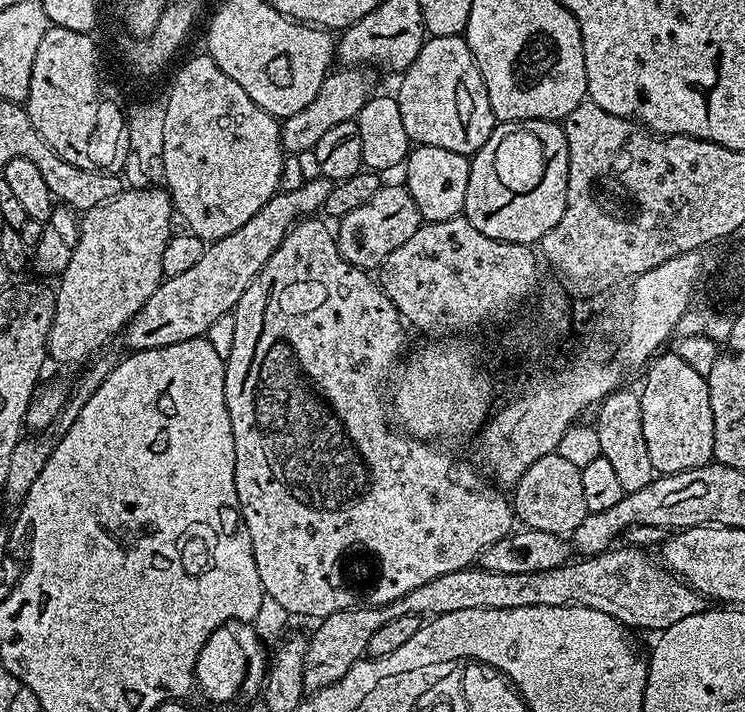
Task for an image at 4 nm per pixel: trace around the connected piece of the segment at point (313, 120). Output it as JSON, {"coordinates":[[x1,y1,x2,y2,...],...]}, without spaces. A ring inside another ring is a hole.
{"coordinates":[[344,66,339,70,341,72,329,71,318,94,314,94,314,102,310,102,310,106,306,106,306,110,298,110,298,114,283,117,280,126,280,141,284,144,285,153,297,154,313,151,318,138,322,138,322,134,326,134,326,130,330,130,330,126,338,126,338,122,355,120,362,110,362,106,366,106,366,102,374,95,372,76,368,73,371,71,360,66]]}

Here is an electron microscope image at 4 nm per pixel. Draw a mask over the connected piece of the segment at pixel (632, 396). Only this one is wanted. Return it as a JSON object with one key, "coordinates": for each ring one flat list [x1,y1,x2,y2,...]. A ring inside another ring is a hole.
{"coordinates":[[617,390,612,392,598,405,594,427,598,434,600,455,610,462,618,479,622,482,624,492,642,490,642,486,650,486,654,479,654,469,650,462,650,454,646,451,646,437,642,434,642,406,639,395,635,391,624,392]]}

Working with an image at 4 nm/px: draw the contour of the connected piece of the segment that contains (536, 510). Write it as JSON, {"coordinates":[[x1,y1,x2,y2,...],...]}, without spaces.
{"coordinates":[[557,454,538,458,538,462,522,474,511,493,510,503,515,519,523,527,546,530,546,534,558,534,565,538,571,537,572,532,582,526,582,518,589,513,586,498,582,495,580,468]]}

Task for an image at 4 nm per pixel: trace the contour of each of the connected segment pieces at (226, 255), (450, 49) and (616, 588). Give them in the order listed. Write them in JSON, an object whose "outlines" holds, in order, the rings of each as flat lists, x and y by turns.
{"outlines":[[[319,178,305,180,296,190,279,191,245,222,234,234,209,243,198,263,183,274,161,280,158,290,150,294,142,310,132,316,132,321,122,329,124,344,132,352,174,346,174,342,199,340,210,330,216,319,231,313,237,302,246,294,250,282,266,266,270,254,278,250,282,238,301,218,312,218,323,209,330,195,333,181]],[[428,36,418,58,409,68,403,69,400,92,395,93,398,106,402,110,402,122,406,125,409,141,426,146,442,146,442,150,454,150,454,154,471,157,490,138,498,121,492,113,490,98,482,74,476,65,474,54,463,36]],[[614,546,597,556,589,556,575,559,562,566,551,570,535,571,523,574,501,574,494,571,486,571,479,566,463,568,449,574,442,574,423,586,418,586,409,594,392,603,383,604,382,607,366,607,360,605,350,610,335,611,334,614,323,617,313,634,309,637,306,658,303,659,303,686,307,693,313,693,324,689,328,685,336,684,341,680,342,674,350,670,350,666,357,663,366,653,369,640,375,630,383,623,390,622,392,618,419,616,431,618,441,616,444,613,453,613,455,610,472,609,517,609,520,606,586,606,587,609,599,610,609,614,612,618,623,624,624,627,640,628,642,630,654,630,661,632,680,622,691,614,705,611,706,600,700,593,693,591,680,578,668,569,653,560,638,546]]]}

